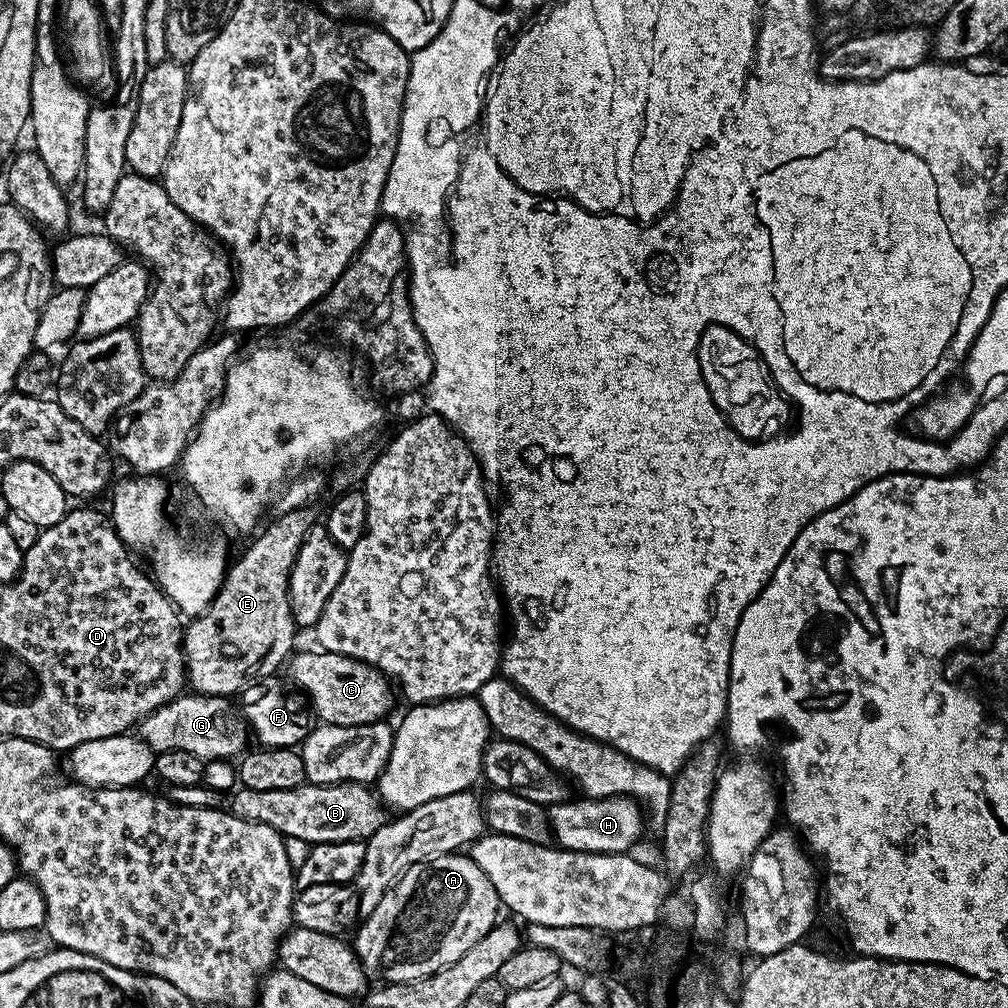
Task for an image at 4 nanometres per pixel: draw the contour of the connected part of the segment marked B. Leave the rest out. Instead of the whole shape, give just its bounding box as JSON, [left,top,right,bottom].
[230,783,390,844]

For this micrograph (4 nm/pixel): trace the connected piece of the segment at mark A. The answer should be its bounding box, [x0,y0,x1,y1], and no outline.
[355,855,502,984]

